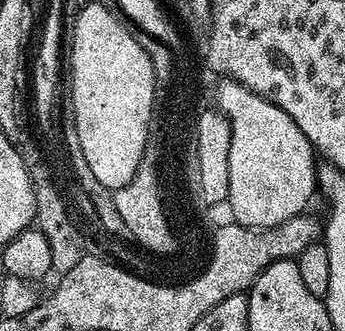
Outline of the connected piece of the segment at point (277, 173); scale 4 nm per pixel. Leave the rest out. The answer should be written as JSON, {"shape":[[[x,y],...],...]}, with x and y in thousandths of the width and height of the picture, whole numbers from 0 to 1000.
{"shape":[[[652,236],[626,275],[623,320],[672,381],[667,402],[667,571],[655,604],[667,650],[707,686],[791,686],[841,668],[841,656],[884,647],[893,610],[922,577],[922,483],[904,429],[852,378],[852,366],[806,317],[771,305],[748,281],[713,269],[699,251]]]}

